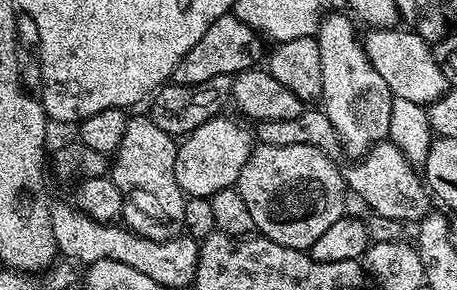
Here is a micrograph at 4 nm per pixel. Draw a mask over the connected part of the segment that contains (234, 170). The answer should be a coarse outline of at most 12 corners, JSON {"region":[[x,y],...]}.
{"region":[[238,117],[210,118],[178,143],[187,198],[235,186],[253,149]]}

